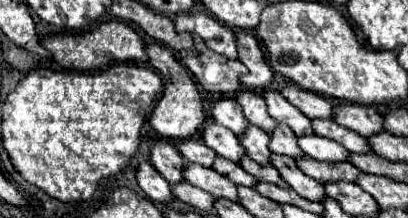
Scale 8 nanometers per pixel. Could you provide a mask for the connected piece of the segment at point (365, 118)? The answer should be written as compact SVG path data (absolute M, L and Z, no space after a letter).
M335 105L335 121L363 137L373 137L373 135L385 131L383 115L373 107Z

